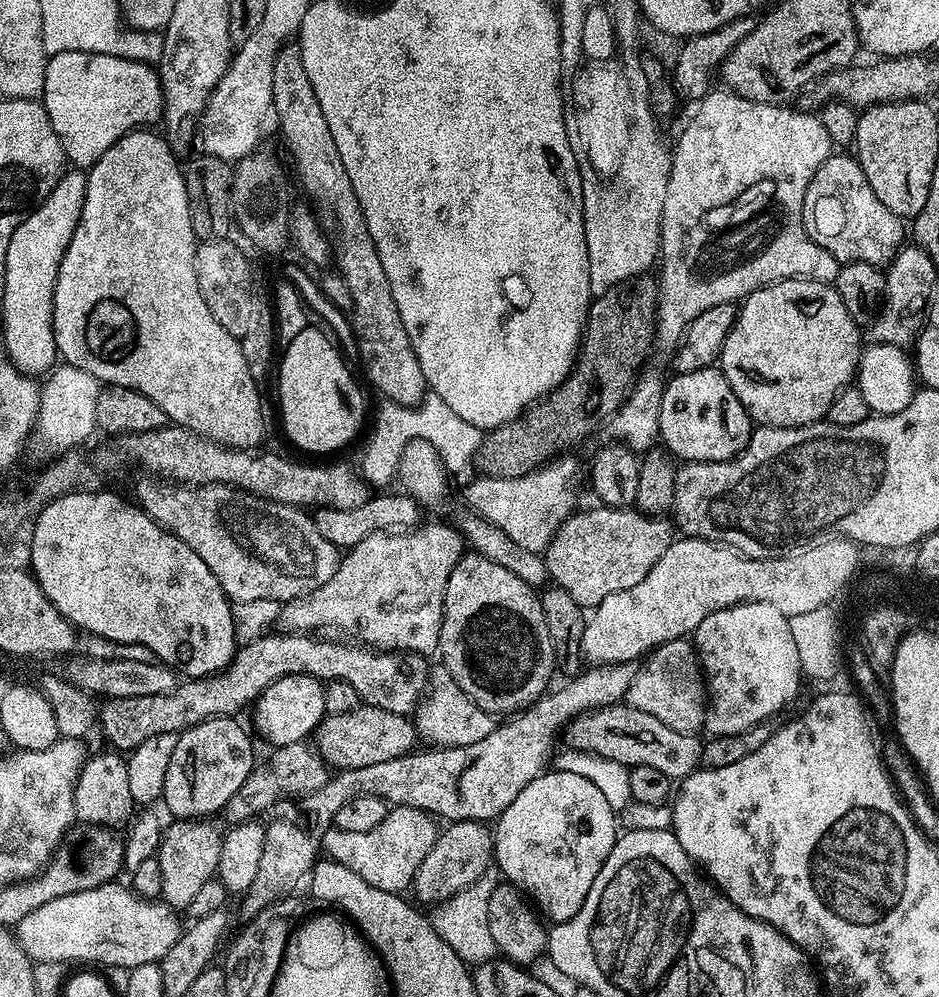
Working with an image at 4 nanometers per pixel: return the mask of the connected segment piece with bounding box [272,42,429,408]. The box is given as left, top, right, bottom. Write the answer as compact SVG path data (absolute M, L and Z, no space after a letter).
M285 42L277 52L274 60L272 101L276 107L275 123L280 124L280 130L288 142L288 150L296 158L300 180L304 183L305 190L312 195L313 202L320 207L319 215L322 217L323 227L334 241L334 258L336 256L340 266L338 272L343 276L352 295L351 309L356 312L356 320L354 316L356 345L360 351L361 361L365 365L368 363L368 380L381 392L380 396L383 399L392 400L404 407L417 407L429 391L428 383L422 374L422 366L414 354L414 346L406 334L406 326L402 326L402 314L398 314L398 306L394 302L394 294L390 290L386 270L382 270L382 262L378 258L374 238L370 238L370 230L366 226L364 211L350 186L350 174L346 174L346 166L342 166L342 154L338 154L338 146L334 146L334 134L330 134L330 125L326 123L326 114L322 114L322 105L318 103L318 94L314 94L314 86L310 86L310 78L306 74L299 43Z

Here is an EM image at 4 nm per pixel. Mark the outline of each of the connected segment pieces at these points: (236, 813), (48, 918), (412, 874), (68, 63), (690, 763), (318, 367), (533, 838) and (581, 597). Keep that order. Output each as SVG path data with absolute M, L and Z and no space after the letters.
M307 743L287 744L275 749L275 755L268 767L253 767L252 773L240 787L240 792L234 794L234 798L222 809L222 816L229 820L228 824L235 826L259 817L259 812L266 811L279 796L303 798L325 786L330 777L329 765L321 753L320 757L318 753L311 752L308 747Z
M117 886L95 887L88 888L85 892L77 890L68 896L56 896L22 921L18 926L18 939L29 960L61 966L67 965L67 960L77 960L80 966L105 964L108 968L131 970L163 961L164 957L180 943L182 927L180 928L180 920L176 917L179 915L167 904L152 898L141 898L127 887L126 889L116 888Z
M396 806L389 811L386 823L375 832L341 832L339 830L331 830L322 836L322 848L331 859L336 860L342 866L346 866L350 870L354 870L354 874L358 874L358 878L366 878L366 882L370 882L370 886L376 886L380 891L403 893L404 887L411 885L416 878L416 871L434 845L436 845L436 837L438 835L437 821L433 819L429 813L418 810L417 808L409 808L407 806Z
M62 51L53 53L48 59L47 70L44 71L42 103L62 142L65 159L73 167L87 170L121 137L163 119L164 89L159 73L149 64L97 52Z
M617 702L607 708L598 708L590 712L585 712L573 719L571 723L563 729L562 740L565 740L567 747L574 751L589 752L591 755L600 756L611 763L621 764L627 769L649 768L672 782L683 781L685 777L691 775L701 767L700 750L701 741L696 741L697 737L692 734L675 732L656 718L645 712L639 712L636 708L629 708L623 703Z
M309 326L302 330L302 334L296 335L294 340L282 348L284 357L280 360L280 420L284 423L284 432L301 448L304 452L336 452L339 448L344 448L360 432L360 427L364 424L364 396L360 393L360 388L356 385L356 380L352 377L353 369L344 363L344 359L330 346L330 341L323 336L318 329Z
M545 771L495 821L495 867L500 867L504 871L503 879L519 888L541 913L544 911L553 925L564 924L580 912L590 886L594 886L610 850L616 845L616 818L617 813L591 781Z
M632 506L626 508L595 507L589 512L580 510L569 516L563 526L557 530L556 537L546 553L547 575L554 581L555 587L564 588L566 594L570 594L570 598L574 598L574 602L578 602L585 610L596 609L612 594L636 588L650 574L652 567L666 554L666 550L674 539L674 533L672 533L674 524L671 519L644 515Z

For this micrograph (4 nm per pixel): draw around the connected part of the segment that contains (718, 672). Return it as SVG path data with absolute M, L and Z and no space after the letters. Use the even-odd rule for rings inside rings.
M735 604L733 608L723 608L714 614L710 614L706 618L702 618L702 622L696 627L694 633L694 647L698 653L700 667L706 681L706 715L704 717L704 728L706 732L708 732L707 735L709 737L738 736L751 733L750 730L755 724L760 724L763 720L770 719L775 712L782 711L784 704L790 703L800 692L802 673L796 654L796 648L793 646L792 642L792 629L786 623L785 617L777 614L772 608L767 608L764 604Z

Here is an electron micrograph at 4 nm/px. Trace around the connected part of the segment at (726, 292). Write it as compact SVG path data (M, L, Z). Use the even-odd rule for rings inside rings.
M723 90L724 92L709 91L703 100L699 101L696 113L688 120L688 125L680 132L676 140L676 148L671 153L672 165L670 178L666 186L666 202L662 210L660 223L660 303L656 305L656 318L658 321L658 336L662 341L681 339L682 333L688 325L694 322L706 310L723 304L735 305L743 301L754 290L765 288L767 284L776 284L779 280L817 280L819 284L828 284L835 281L836 275L842 271L841 265L826 250L822 250L808 236L804 229L804 199L806 190L814 178L814 174L833 155L834 145L830 134L826 134L826 126L812 113L795 112L795 107L778 104L759 104L753 100L742 98L737 92Z

